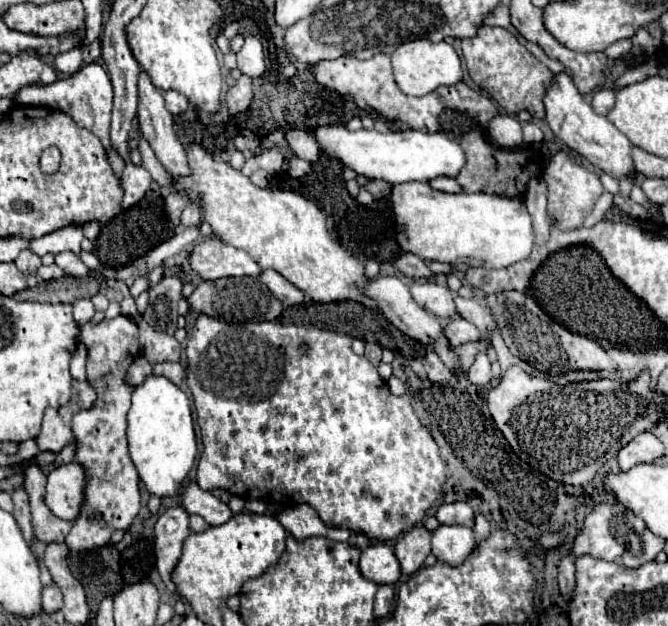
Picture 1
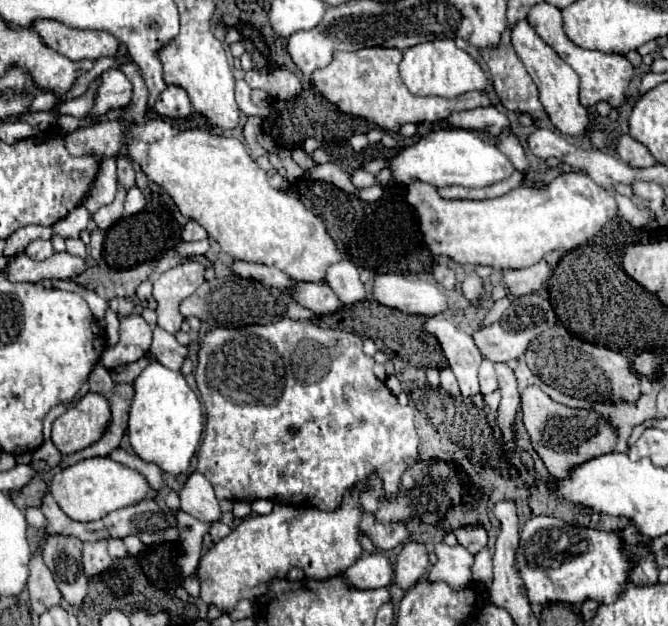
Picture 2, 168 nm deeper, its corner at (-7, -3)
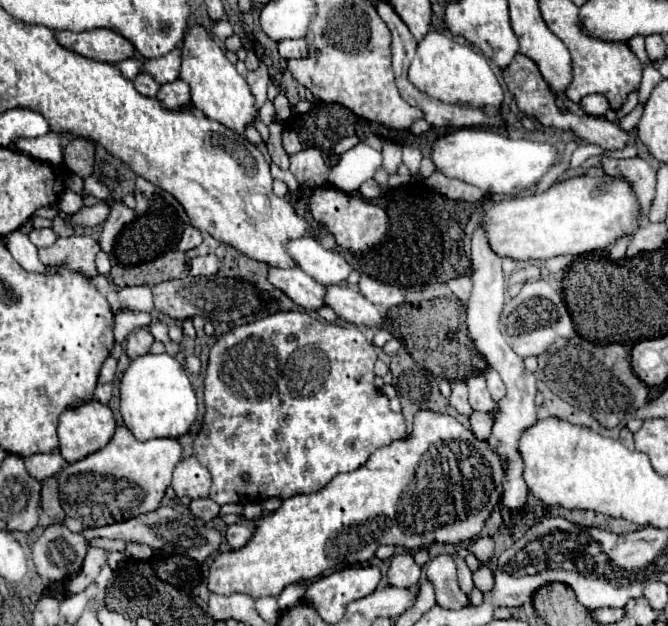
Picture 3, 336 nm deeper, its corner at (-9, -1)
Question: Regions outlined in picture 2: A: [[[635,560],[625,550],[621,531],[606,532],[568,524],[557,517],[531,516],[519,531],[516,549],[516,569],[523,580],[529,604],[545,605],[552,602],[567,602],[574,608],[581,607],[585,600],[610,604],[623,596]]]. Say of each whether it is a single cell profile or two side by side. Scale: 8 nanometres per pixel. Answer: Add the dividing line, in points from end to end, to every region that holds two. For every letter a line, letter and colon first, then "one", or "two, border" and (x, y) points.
A: one

